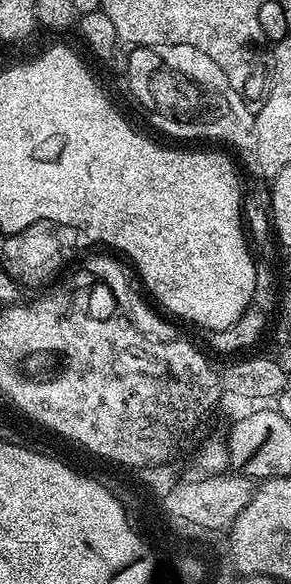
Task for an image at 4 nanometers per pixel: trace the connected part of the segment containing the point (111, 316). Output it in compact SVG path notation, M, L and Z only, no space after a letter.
M89 258L84 259L80 265L85 269L85 282L73 290L73 307L83 316L91 316L92 321L98 322L126 322L135 332L142 333L146 340L155 340L156 343L167 343L178 341L179 334L176 334L167 323L164 317L156 318L149 311L150 303L140 298L133 291L125 270L113 258Z

